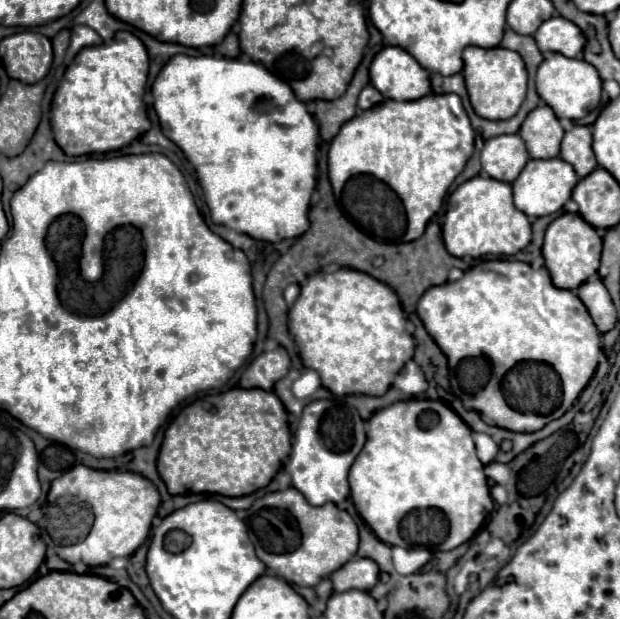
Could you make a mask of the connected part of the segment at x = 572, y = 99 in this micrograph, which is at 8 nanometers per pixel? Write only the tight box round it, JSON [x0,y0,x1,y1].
[536,54,602,120]

